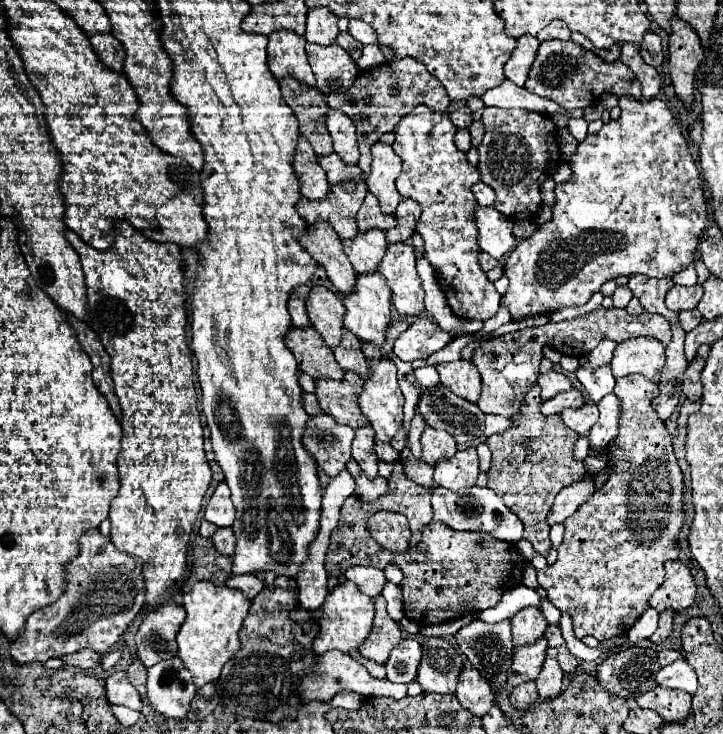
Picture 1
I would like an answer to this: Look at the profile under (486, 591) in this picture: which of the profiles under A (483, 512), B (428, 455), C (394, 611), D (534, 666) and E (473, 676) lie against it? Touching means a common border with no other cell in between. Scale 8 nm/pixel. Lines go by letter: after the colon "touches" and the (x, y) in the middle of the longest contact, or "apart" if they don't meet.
A: touches (473, 531)
B: apart
C: touches (402, 599)
D: apart
E: apart

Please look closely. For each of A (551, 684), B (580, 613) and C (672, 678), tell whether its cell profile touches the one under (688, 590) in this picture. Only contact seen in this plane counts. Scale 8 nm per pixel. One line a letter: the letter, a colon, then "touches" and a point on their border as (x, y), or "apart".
A: apart
B: touches (663, 580)
C: apart

